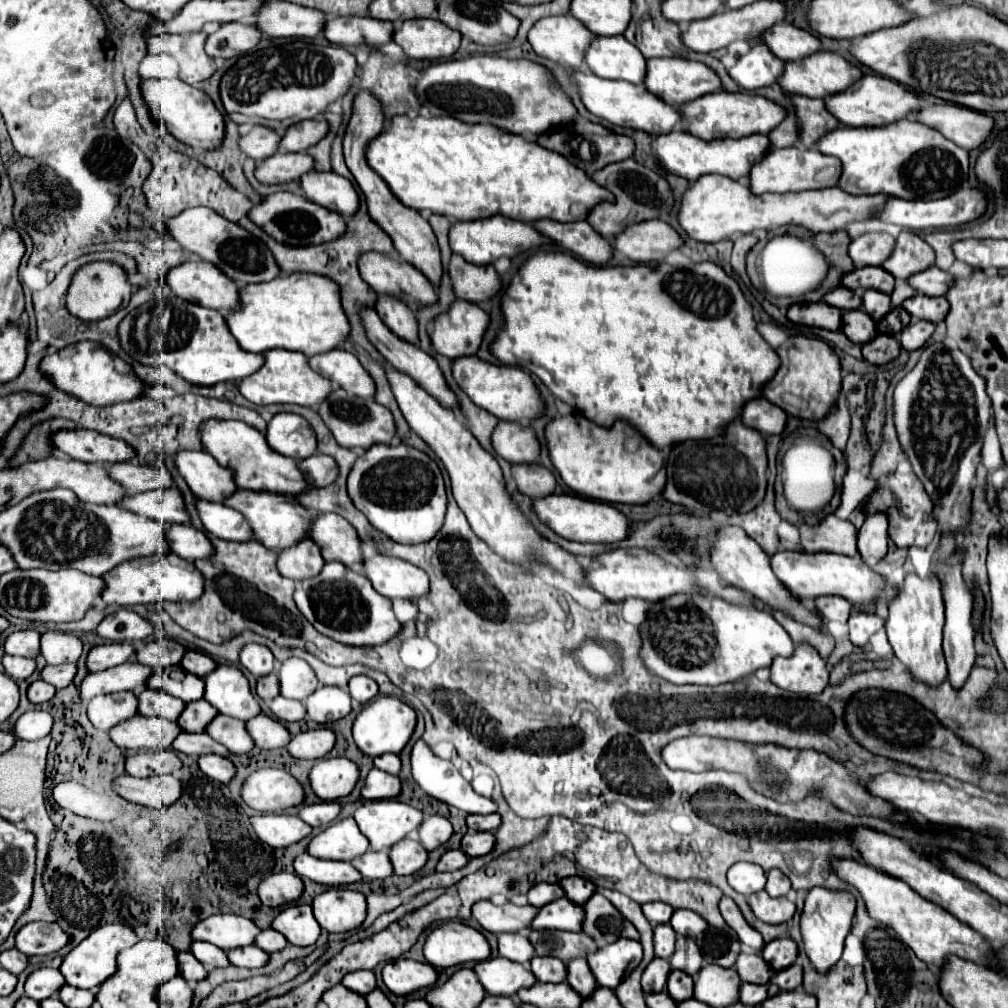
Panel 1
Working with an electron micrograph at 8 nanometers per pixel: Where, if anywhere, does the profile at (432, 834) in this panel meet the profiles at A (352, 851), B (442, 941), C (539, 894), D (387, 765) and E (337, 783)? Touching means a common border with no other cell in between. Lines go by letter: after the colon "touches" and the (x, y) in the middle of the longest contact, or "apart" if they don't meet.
A: apart
B: apart
C: apart
D: apart
E: apart

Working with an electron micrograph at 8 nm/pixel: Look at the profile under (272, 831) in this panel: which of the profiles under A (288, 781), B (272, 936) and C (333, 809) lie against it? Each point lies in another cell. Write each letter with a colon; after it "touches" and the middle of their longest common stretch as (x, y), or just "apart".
A: touches (270, 813)
B: apart
C: touches (306, 822)

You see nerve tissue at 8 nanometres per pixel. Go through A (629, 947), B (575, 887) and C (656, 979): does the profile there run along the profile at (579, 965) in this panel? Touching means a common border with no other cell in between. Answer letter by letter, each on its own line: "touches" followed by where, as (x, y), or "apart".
A: touches (591, 971)
B: apart
C: apart

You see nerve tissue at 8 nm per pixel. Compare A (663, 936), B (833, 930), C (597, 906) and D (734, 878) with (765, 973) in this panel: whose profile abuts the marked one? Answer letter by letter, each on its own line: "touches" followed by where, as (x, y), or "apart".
A: apart
B: apart
C: apart
D: apart

